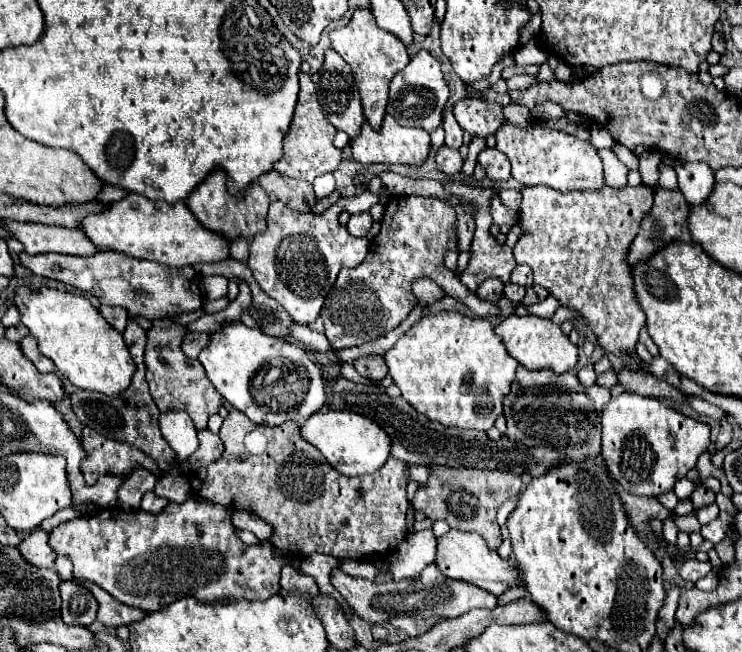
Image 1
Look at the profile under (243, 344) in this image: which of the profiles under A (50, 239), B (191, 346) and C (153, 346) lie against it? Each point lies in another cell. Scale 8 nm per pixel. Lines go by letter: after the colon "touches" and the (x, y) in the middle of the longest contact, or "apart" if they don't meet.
A: apart
B: touches (205, 346)
C: touches (209, 379)

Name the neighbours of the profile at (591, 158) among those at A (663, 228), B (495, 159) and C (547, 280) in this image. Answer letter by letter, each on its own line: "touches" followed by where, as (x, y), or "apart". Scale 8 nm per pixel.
A: apart
B: touches (506, 156)
C: touches (563, 191)

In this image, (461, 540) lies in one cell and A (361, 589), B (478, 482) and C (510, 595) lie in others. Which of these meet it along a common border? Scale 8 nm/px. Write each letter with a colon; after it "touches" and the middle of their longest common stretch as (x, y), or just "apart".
A: touches (464, 581)
B: touches (477, 533)
C: touches (510, 588)

